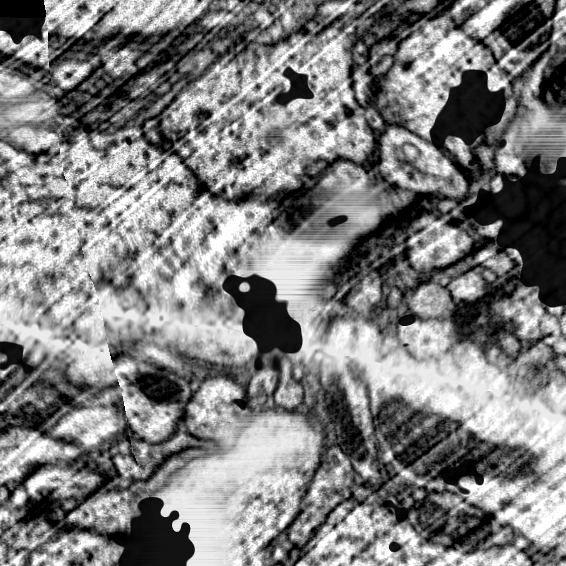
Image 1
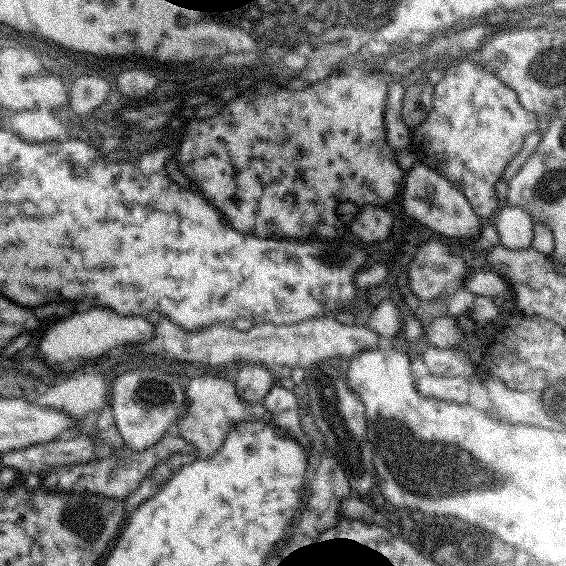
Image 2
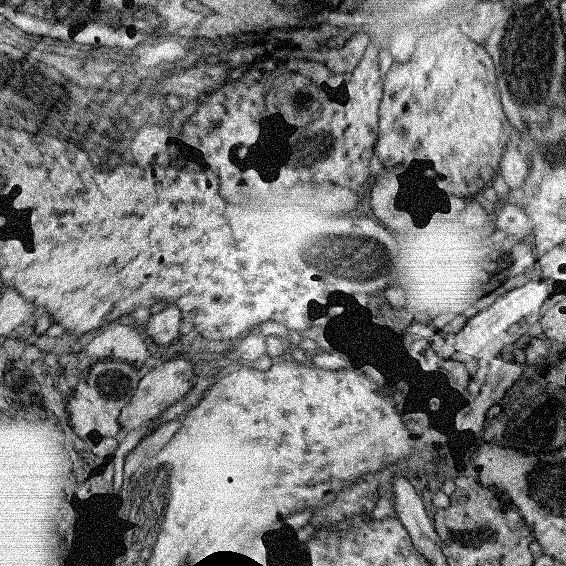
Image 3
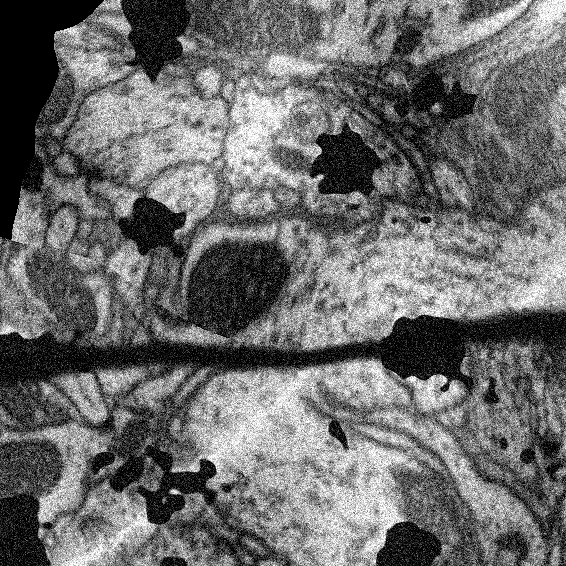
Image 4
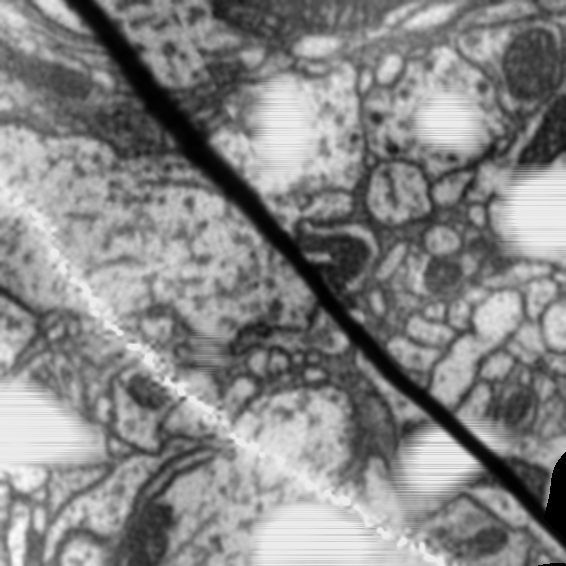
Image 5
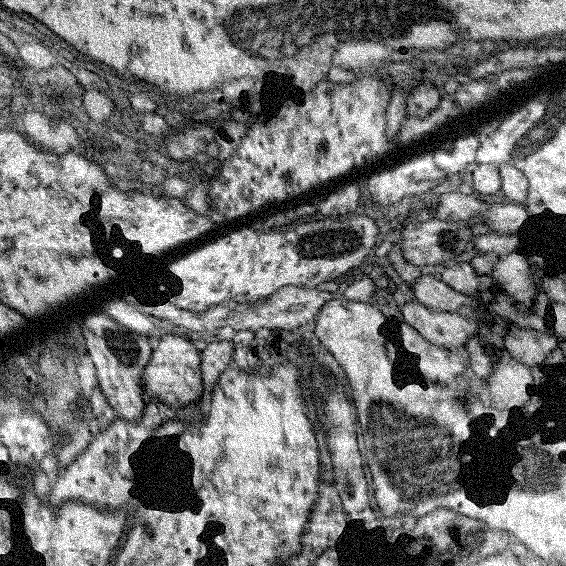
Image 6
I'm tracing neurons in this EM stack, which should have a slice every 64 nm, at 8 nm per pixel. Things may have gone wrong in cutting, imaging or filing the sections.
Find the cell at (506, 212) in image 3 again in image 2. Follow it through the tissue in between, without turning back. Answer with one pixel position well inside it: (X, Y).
(544, 238)

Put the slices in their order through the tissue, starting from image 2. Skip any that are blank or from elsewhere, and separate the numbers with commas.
2, 1, 6, 5, 4, 3

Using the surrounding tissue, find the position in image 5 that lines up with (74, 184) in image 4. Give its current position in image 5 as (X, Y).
(487, 171)

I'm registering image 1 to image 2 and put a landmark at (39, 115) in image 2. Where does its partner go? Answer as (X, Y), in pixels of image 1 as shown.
(35, 129)

